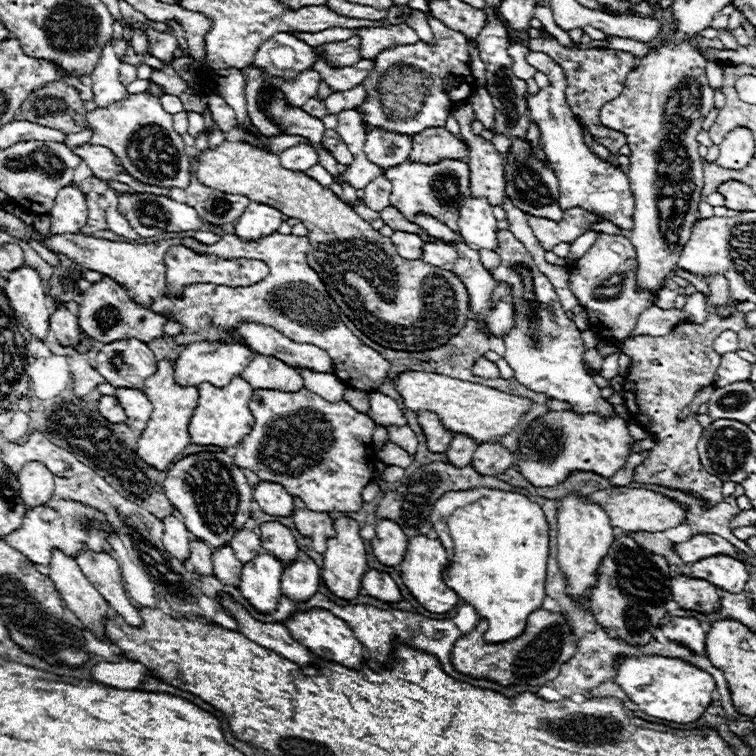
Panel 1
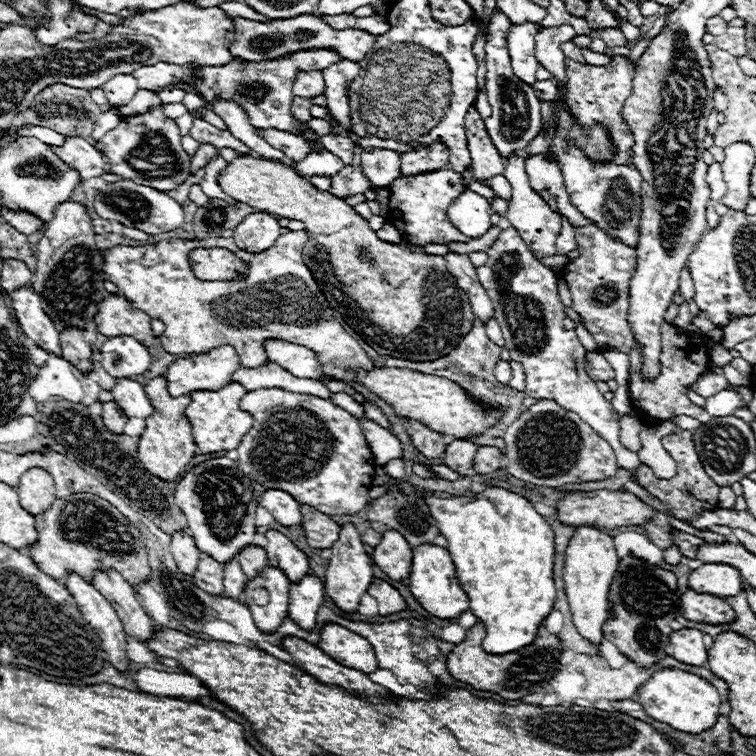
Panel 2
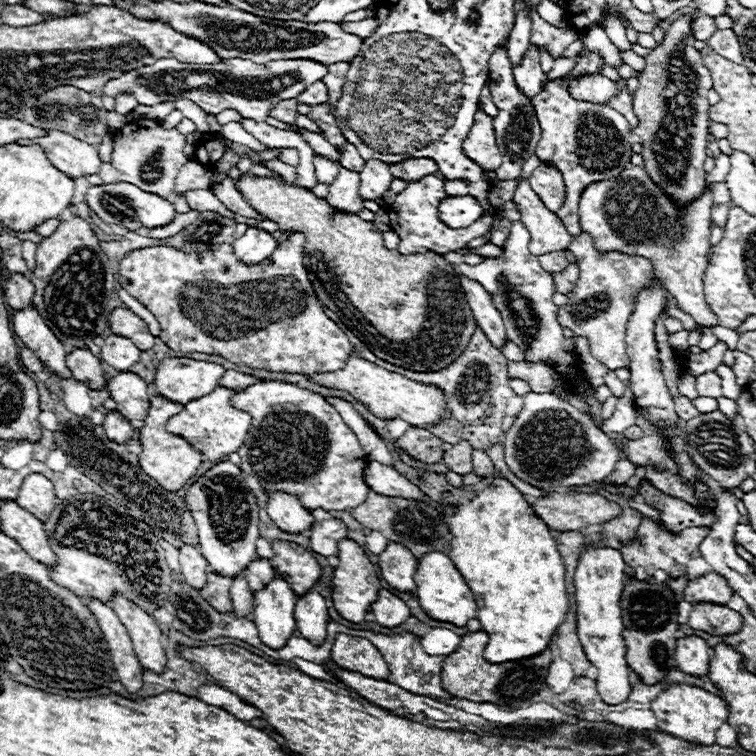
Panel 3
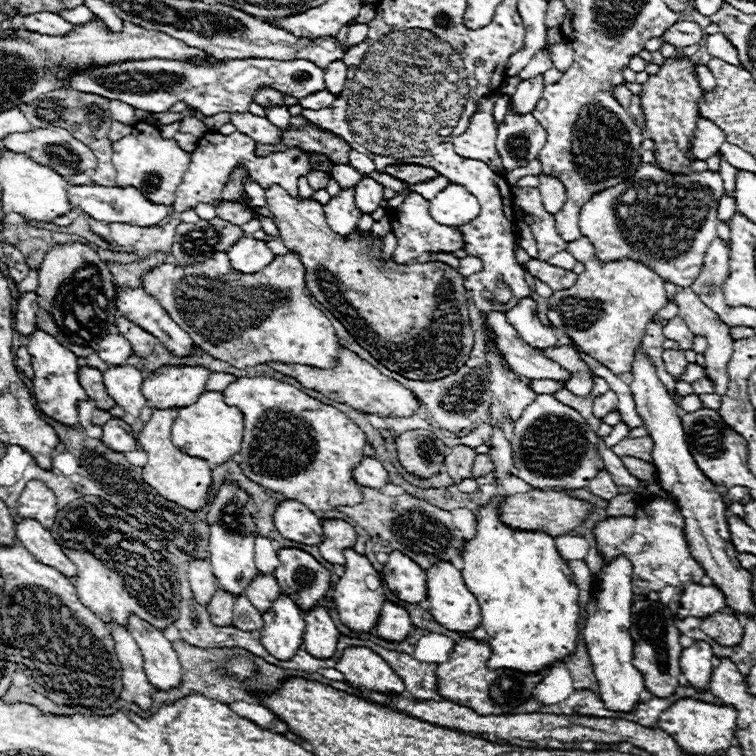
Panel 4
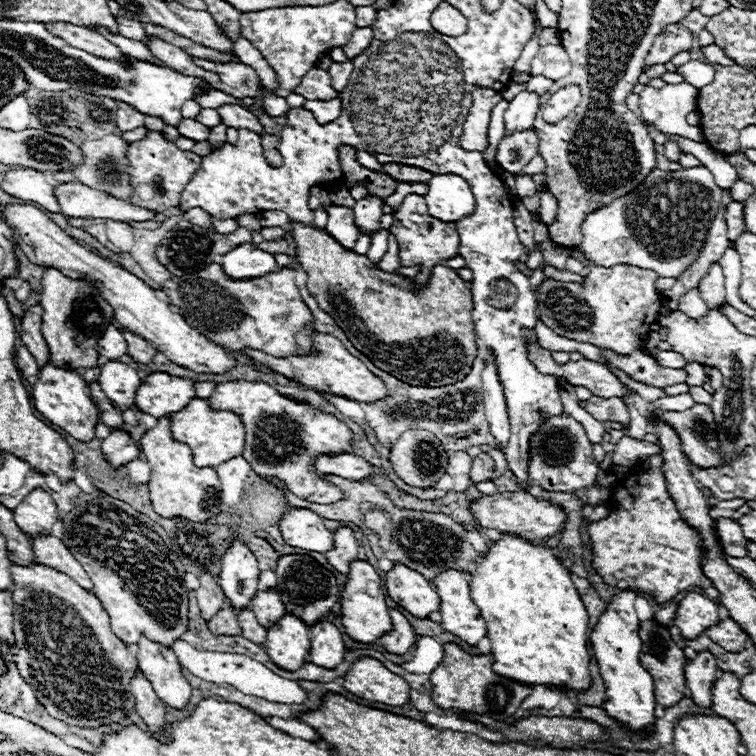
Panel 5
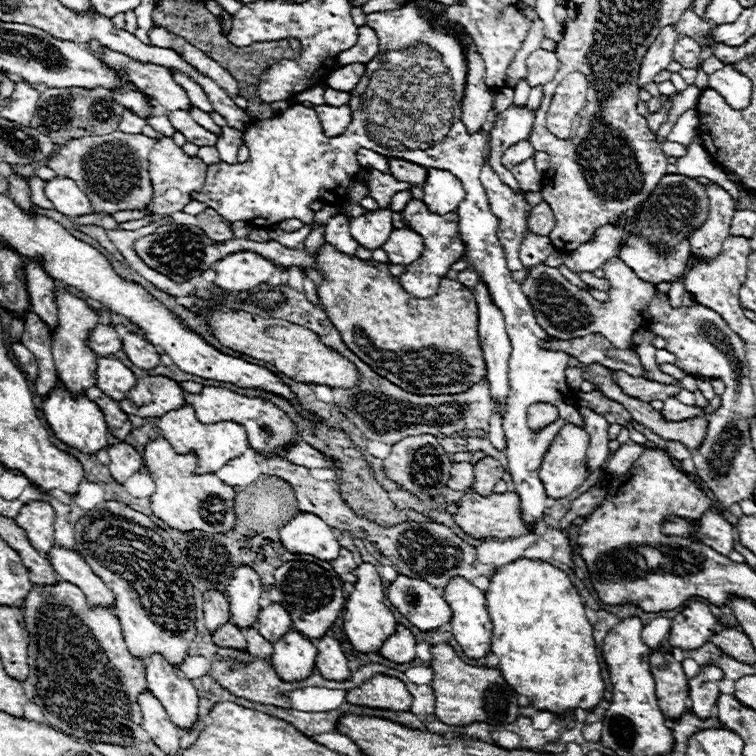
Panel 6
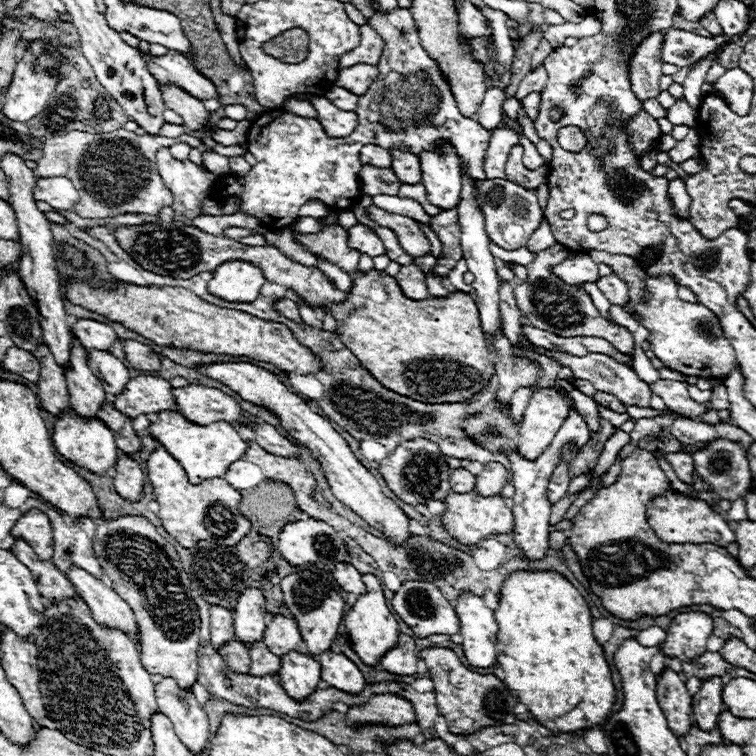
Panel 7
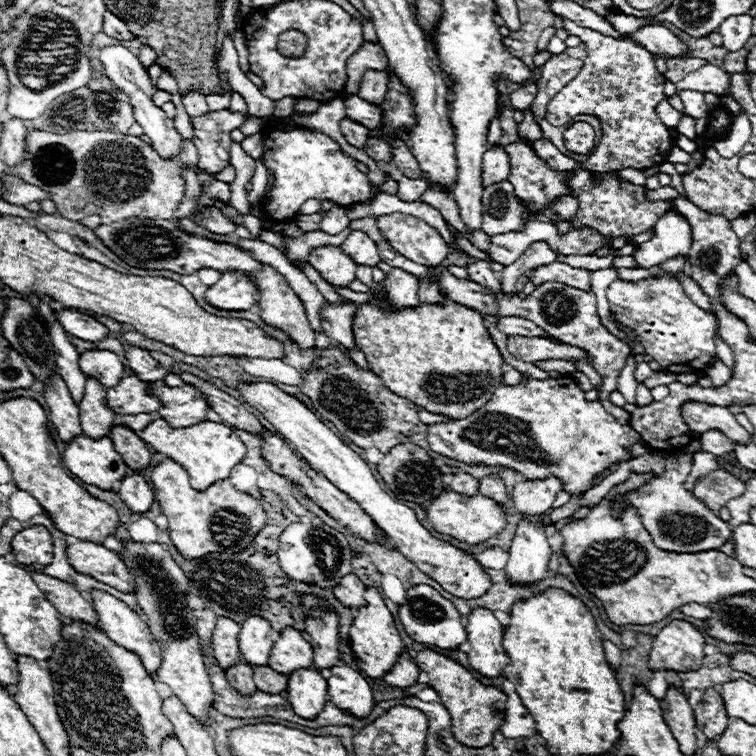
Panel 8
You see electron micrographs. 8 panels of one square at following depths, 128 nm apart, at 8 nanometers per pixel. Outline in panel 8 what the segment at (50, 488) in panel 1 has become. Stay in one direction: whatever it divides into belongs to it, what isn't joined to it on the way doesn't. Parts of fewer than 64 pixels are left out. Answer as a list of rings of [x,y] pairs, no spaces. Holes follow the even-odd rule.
[[[44,526],[24,528],[14,536],[12,552],[18,564],[48,566],[52,562],[52,536]]]

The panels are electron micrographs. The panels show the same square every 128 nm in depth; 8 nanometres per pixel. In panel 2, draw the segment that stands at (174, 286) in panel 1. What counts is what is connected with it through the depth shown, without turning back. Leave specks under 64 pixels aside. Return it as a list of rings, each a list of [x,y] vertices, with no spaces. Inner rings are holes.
[[[196,248],[188,260],[198,280],[238,280],[248,270],[246,262],[222,248]]]

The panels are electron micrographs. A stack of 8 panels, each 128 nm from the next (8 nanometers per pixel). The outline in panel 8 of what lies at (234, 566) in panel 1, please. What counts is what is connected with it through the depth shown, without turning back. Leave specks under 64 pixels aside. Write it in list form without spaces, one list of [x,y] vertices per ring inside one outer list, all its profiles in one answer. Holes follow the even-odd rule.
[[[258,666],[254,668],[254,684],[256,688],[262,688],[262,692],[278,692],[282,694],[286,690],[288,678],[270,666]]]

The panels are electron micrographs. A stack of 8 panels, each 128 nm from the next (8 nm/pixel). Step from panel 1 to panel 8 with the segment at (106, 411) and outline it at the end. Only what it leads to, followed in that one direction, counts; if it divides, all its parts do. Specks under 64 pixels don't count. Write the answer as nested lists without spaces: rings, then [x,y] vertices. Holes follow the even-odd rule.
[[[132,472],[132,474],[124,476],[124,480],[118,486],[118,494],[120,494],[122,502],[132,512],[138,512],[138,514],[150,510],[150,506],[154,502],[154,492],[152,492],[150,484],[138,472]]]

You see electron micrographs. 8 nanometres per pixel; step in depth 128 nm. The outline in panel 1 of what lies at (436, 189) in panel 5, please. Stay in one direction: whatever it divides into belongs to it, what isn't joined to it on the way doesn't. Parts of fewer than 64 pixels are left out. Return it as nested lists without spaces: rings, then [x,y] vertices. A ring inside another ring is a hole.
[[[466,198],[458,218],[458,232],[468,244],[476,244],[484,250],[498,246],[498,228],[488,200]]]

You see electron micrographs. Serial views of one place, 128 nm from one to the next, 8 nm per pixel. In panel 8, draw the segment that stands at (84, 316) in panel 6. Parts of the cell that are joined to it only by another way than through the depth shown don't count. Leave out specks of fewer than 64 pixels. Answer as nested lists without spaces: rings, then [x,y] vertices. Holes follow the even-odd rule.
[[[86,376],[84,396],[78,404],[78,410],[80,410],[82,432],[86,436],[108,436],[110,434],[110,428],[114,426],[114,412],[110,410],[106,402],[104,386],[92,376]]]

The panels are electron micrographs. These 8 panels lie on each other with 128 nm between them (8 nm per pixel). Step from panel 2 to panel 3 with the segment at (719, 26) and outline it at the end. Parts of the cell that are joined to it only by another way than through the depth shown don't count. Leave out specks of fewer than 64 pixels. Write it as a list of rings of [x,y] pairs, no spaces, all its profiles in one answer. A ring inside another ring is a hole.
[[[706,14],[698,16],[698,20],[694,20],[692,28],[694,28],[696,40],[708,40],[718,30],[716,24],[714,24],[714,18],[712,16],[706,16]]]

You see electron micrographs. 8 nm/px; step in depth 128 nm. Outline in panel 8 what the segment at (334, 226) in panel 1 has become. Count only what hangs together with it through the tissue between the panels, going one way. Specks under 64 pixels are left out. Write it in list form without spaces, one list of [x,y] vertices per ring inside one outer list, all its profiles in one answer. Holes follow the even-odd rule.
[[[364,302],[354,312],[352,334],[354,342],[364,352],[370,370],[382,380],[382,384],[390,392],[422,406],[428,412],[444,414],[454,420],[466,418],[478,408],[482,408],[482,404],[490,400],[502,378],[504,360],[486,330],[482,314],[476,312],[474,308],[460,306],[456,302],[450,302],[446,306],[422,304],[416,308],[398,308],[398,310],[394,308],[384,310],[378,308],[374,302],[368,304]]]

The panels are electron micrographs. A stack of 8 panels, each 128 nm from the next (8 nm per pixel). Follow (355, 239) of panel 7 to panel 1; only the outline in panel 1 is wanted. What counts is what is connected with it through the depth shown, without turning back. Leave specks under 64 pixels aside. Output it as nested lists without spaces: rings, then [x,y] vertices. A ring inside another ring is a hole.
[[[384,128],[366,130],[366,156],[374,160],[374,164],[382,164],[382,168],[392,168],[406,160],[412,152],[414,136],[390,132]]]

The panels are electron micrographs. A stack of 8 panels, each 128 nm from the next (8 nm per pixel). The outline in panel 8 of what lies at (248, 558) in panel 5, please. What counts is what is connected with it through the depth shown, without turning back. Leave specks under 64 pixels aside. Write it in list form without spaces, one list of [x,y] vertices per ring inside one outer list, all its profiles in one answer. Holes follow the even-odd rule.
[[[248,616],[240,626],[242,628],[238,634],[238,642],[240,642],[242,658],[252,666],[268,664],[268,654],[274,636],[270,622],[262,616]]]

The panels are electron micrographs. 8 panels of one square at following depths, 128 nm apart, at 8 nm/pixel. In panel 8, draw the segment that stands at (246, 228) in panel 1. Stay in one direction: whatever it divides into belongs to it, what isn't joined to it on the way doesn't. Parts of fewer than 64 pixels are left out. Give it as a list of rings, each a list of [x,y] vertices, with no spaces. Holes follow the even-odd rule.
[[[224,270],[220,280],[206,290],[206,300],[222,310],[250,310],[258,300],[256,284],[242,272]]]

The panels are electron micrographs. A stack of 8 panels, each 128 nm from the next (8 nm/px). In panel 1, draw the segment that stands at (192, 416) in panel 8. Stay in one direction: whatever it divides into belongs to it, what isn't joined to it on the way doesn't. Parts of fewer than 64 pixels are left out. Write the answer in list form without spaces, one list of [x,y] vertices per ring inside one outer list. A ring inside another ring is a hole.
[[[302,388],[298,392],[282,390],[254,390],[250,400],[250,410],[254,414],[254,428],[236,446],[234,464],[252,470],[260,480],[272,480],[282,484],[286,492],[302,498],[310,510],[318,512],[356,512],[362,508],[362,488],[372,480],[374,474],[374,450],[372,432],[374,422],[368,414],[358,412],[346,400],[328,402],[318,394]]]

